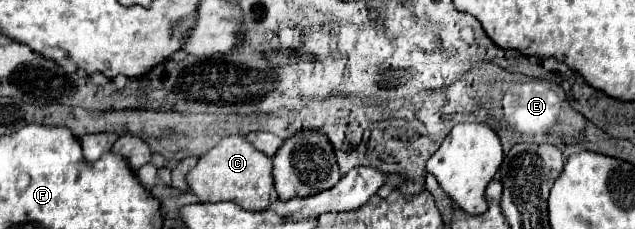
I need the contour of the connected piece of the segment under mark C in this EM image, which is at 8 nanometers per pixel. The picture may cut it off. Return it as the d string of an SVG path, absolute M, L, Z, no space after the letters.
M224 136L214 148L210 148L204 156L198 158L198 164L186 174L186 182L192 194L198 196L200 202L220 202L228 200L244 210L266 210L270 204L270 192L272 192L272 158L256 150L250 142L246 142L244 136Z

